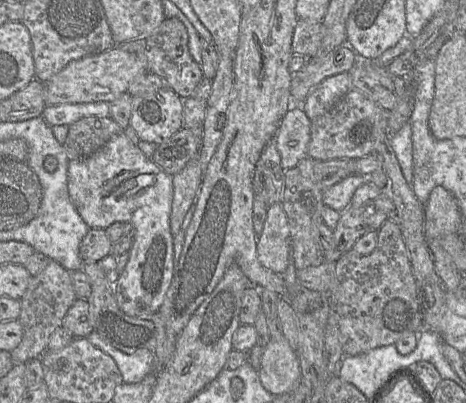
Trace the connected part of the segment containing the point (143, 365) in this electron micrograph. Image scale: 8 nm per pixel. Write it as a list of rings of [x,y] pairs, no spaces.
[[[95,330],[89,333],[87,339],[95,347],[101,349],[114,359],[125,383],[140,382],[147,375],[157,371],[156,358],[152,351],[146,347],[127,354],[115,348]]]

